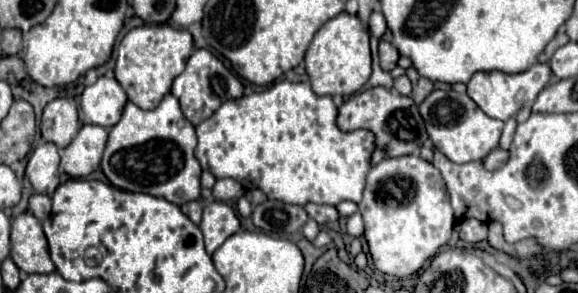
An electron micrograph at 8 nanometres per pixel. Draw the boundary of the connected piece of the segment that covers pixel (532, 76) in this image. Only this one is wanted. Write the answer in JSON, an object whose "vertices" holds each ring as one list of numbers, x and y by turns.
{"vertices":[[534,64,530,70,520,74,506,74,506,72,476,72,472,80,468,82,468,96,492,118,498,118,506,122,508,118,516,116,516,112,528,104,534,102,540,90,550,82,552,70,550,64]]}

